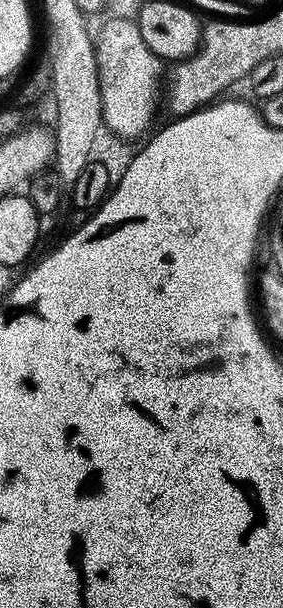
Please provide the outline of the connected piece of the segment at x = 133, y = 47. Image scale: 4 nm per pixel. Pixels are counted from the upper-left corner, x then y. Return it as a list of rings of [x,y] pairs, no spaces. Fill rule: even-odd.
[[[123,16],[111,17],[99,37],[96,36],[95,55],[104,128],[121,139],[141,136],[150,127],[157,101],[159,97],[161,99],[161,84],[165,71],[162,60],[145,45],[136,20]]]

